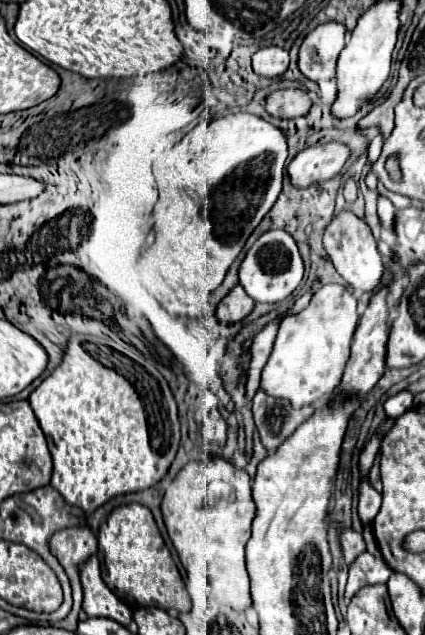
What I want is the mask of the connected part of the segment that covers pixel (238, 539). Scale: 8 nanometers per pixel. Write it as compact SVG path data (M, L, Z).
M222 457L190 461L184 465L162 499L164 523L184 569L188 569L188 565L198 565L206 579L208 573L216 577L208 579L214 599L236 611L246 611L252 607L248 573L244 567L244 549L250 539L254 511L256 507L250 495L250 475Z

